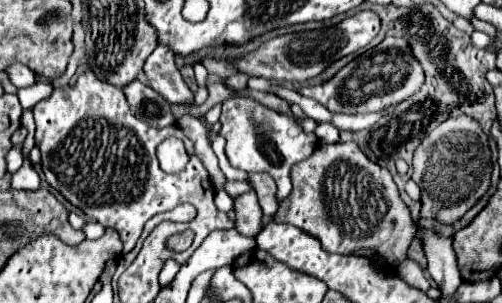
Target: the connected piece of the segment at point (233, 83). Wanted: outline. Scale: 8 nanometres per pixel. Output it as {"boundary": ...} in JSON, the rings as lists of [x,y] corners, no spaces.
{"boundary":[[[245,73],[236,74],[228,79],[226,79],[226,84],[234,90],[240,91],[247,89],[247,82],[250,76]]]}

